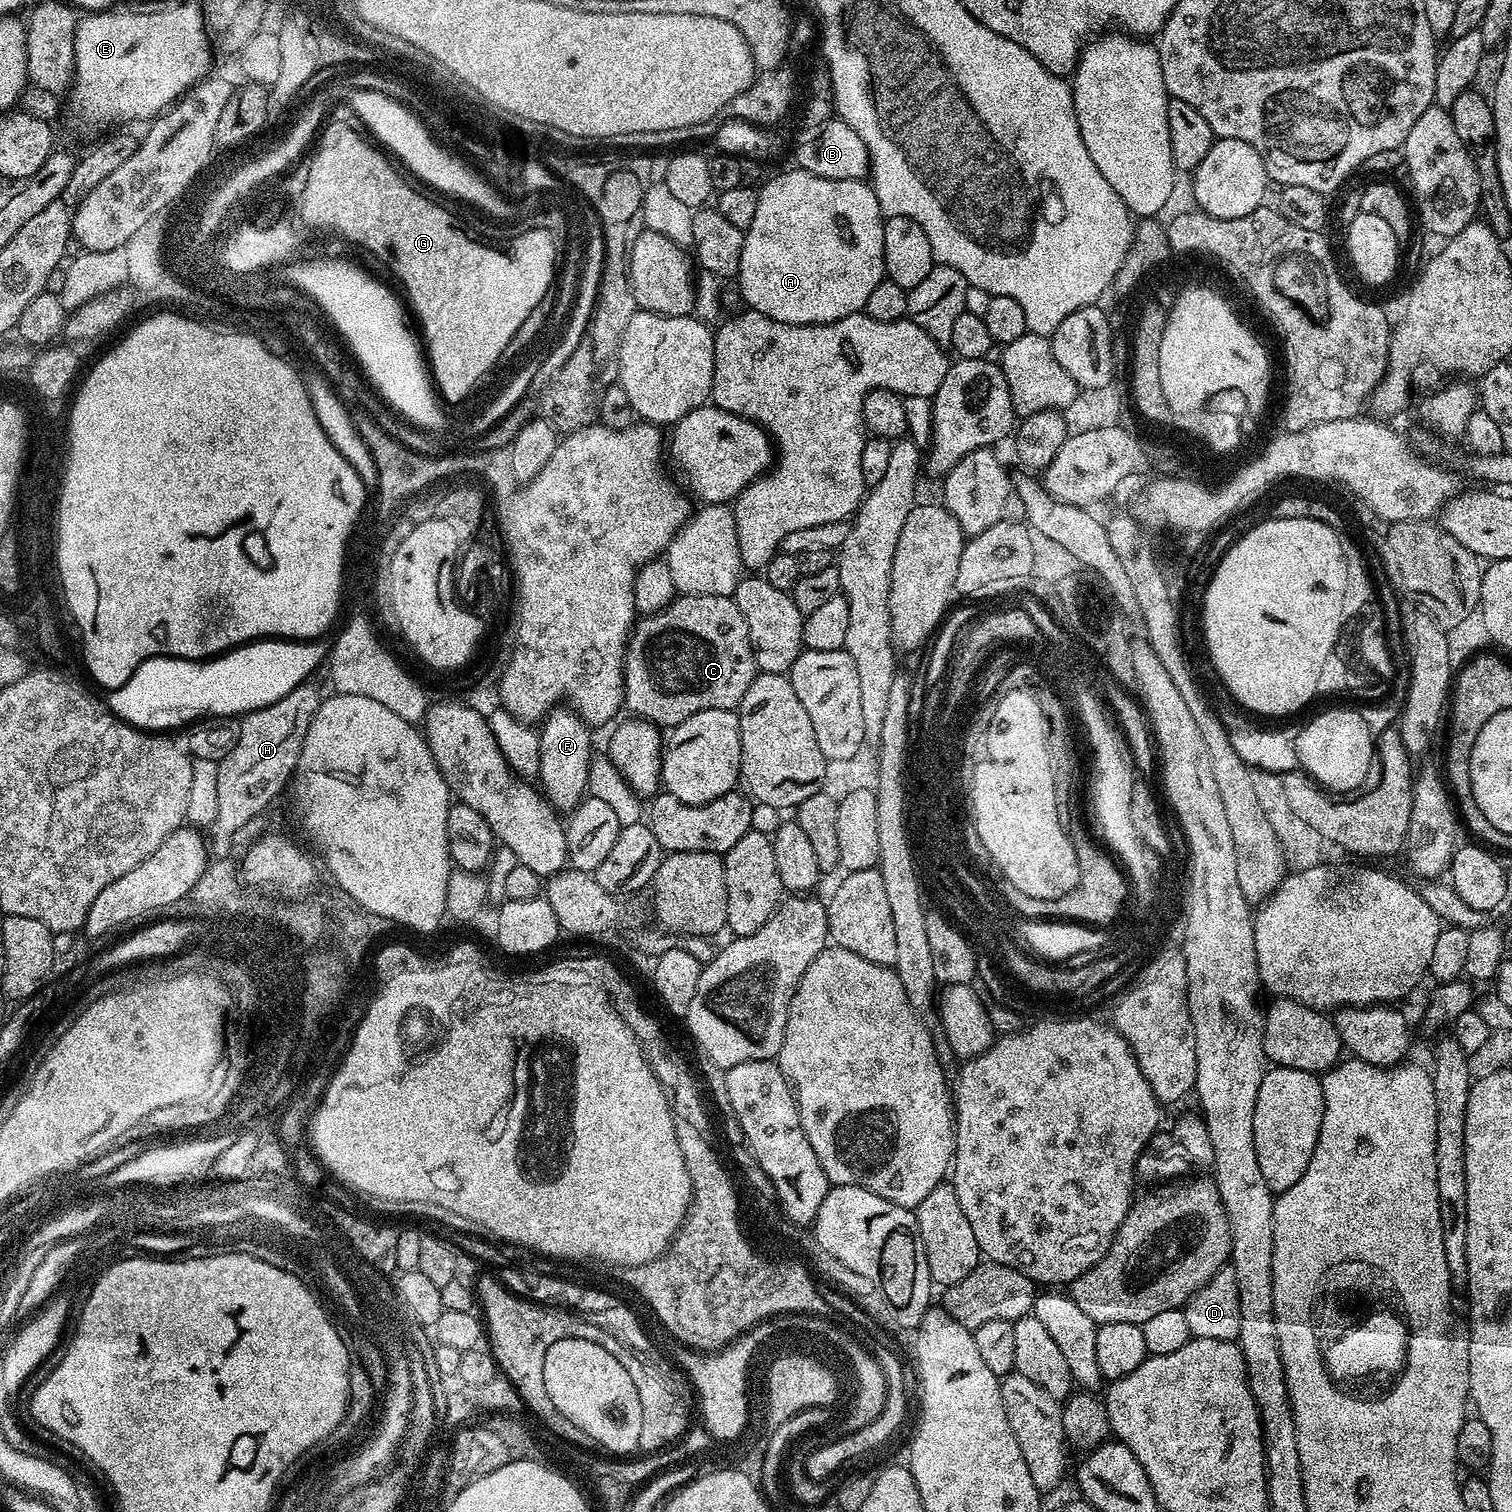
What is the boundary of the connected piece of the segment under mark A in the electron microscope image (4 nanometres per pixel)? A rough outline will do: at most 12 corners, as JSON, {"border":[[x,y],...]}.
{"border":[[871,183],[759,189],[740,292],[787,324],[863,312],[884,275]]}

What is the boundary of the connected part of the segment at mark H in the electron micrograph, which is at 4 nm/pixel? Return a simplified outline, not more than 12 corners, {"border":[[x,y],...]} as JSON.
{"border":[[322,693],[243,715],[208,830],[236,840],[296,769]]}

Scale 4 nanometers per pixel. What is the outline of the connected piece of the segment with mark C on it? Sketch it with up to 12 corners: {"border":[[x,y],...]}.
{"border":[[732,596],[633,627],[624,702],[664,730],[739,709],[758,674]]}

